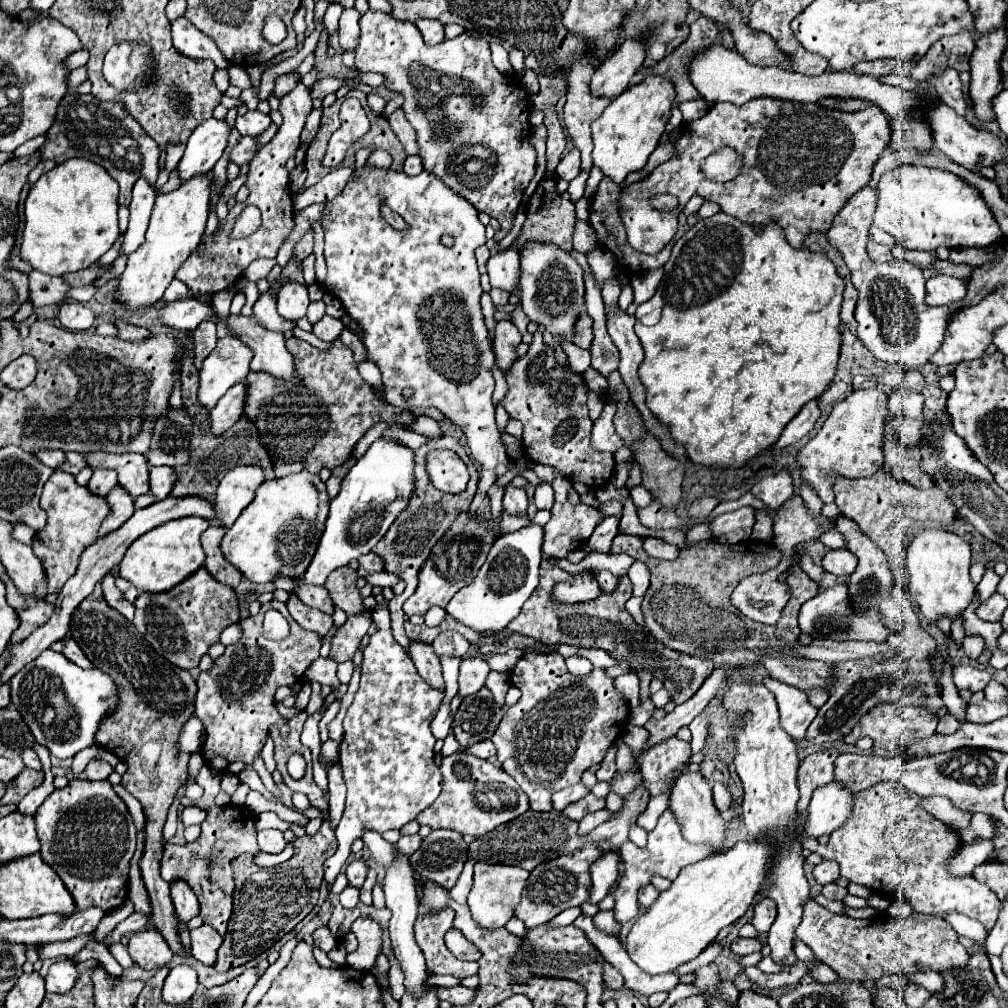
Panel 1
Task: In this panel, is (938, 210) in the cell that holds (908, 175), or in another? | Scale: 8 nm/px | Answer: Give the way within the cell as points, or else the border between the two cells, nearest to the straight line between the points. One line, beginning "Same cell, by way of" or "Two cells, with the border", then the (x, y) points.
Same cell, by way of (920, 197)

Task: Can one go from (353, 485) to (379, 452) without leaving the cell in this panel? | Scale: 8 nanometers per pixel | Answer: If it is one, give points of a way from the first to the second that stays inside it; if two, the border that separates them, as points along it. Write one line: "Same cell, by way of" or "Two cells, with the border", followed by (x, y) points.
Same cell, by way of (369, 470)

